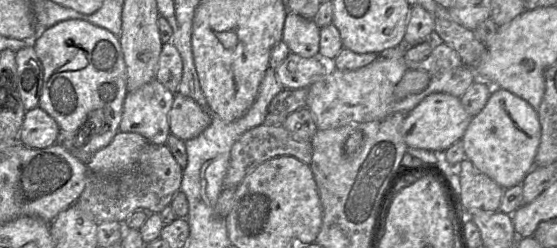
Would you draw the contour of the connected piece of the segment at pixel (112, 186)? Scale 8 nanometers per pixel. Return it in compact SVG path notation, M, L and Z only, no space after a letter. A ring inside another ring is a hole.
M147 143L134 164L121 173L95 174L88 170L85 188L72 205L76 205L97 224L124 223L136 210L159 214L180 191L182 175L182 168L165 144Z

